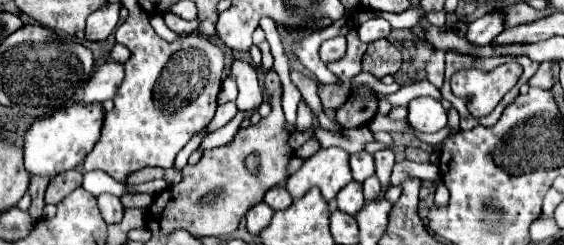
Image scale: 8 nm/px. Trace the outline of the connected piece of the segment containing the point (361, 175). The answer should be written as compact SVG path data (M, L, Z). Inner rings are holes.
M368 152L352 154L350 168L352 168L352 176L354 176L356 182L364 182L366 178L374 176L374 158L372 158L372 154L368 154Z

